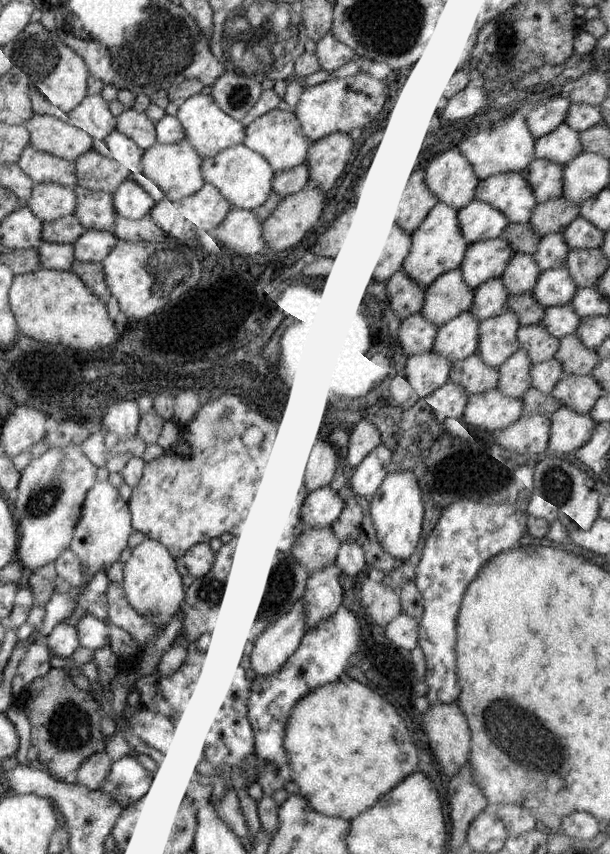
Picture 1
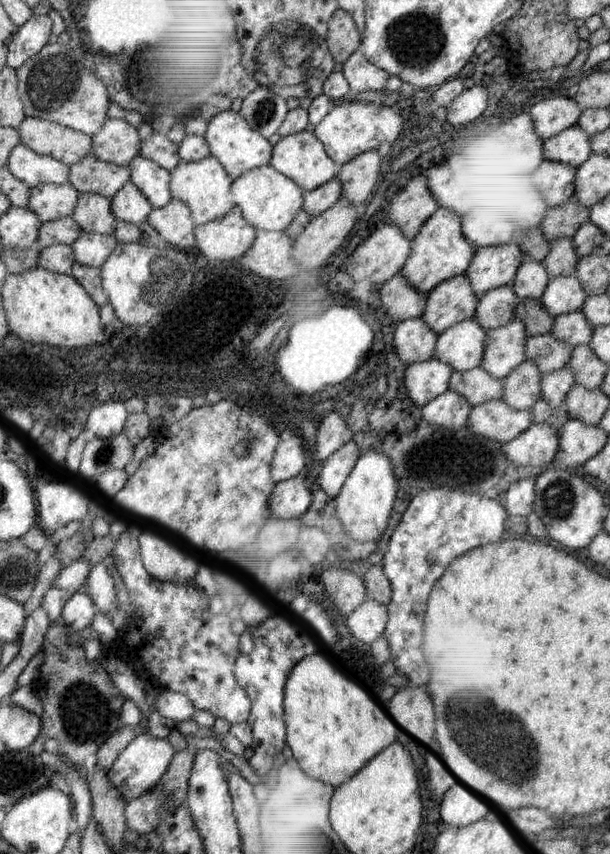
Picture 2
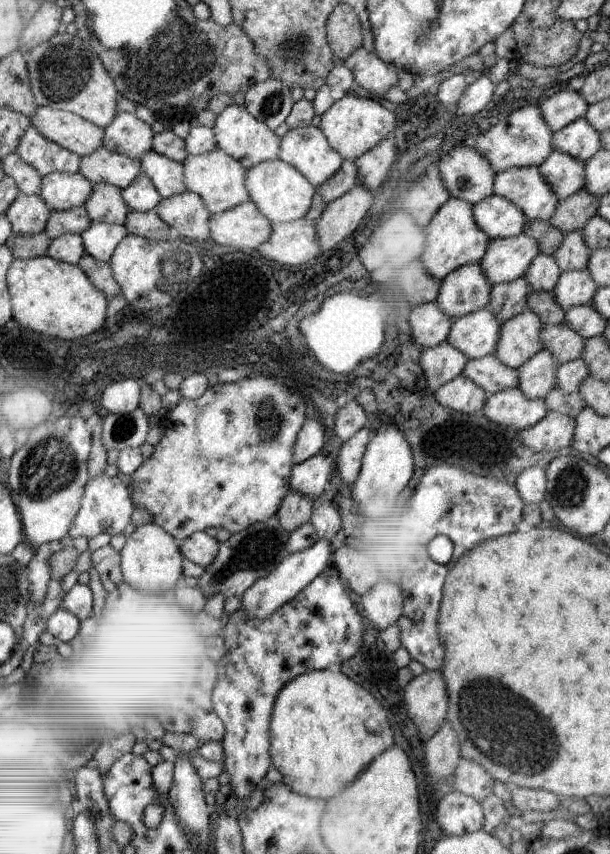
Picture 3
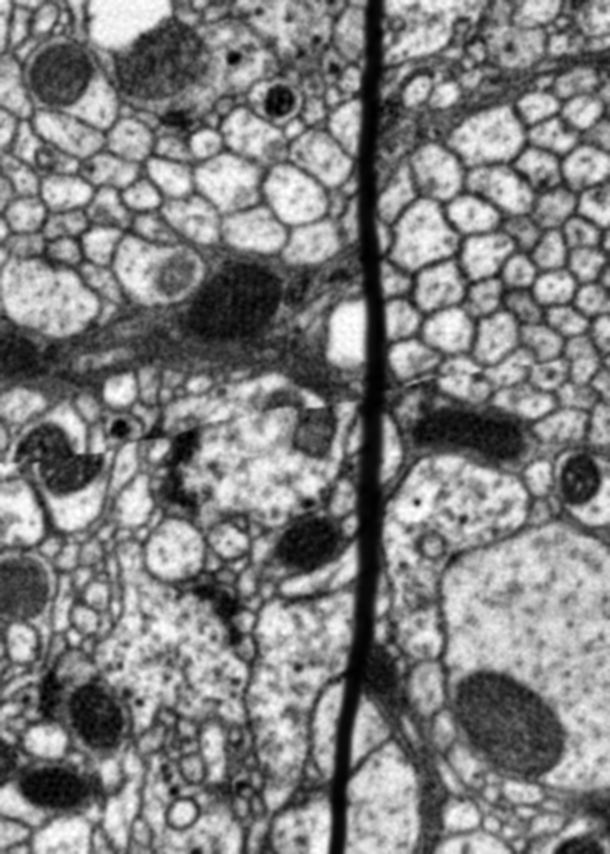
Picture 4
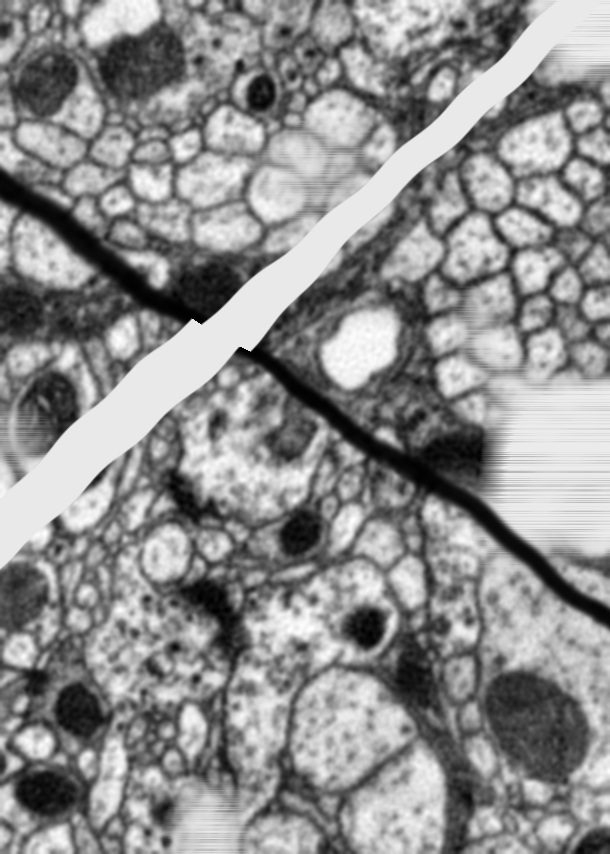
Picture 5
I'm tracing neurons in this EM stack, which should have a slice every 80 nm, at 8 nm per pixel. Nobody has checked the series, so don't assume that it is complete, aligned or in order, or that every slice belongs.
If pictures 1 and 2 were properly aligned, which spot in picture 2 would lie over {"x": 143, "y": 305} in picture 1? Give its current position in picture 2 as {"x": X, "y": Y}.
{"x": 135, "y": 312}

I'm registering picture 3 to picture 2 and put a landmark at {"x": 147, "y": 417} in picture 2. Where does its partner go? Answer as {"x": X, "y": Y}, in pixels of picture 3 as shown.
{"x": 161, "y": 401}

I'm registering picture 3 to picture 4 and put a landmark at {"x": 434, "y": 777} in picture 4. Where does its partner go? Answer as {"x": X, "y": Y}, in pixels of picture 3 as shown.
{"x": 439, "y": 781}

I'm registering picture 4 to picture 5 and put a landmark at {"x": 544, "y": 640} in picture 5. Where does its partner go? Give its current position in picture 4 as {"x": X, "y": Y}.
{"x": 519, "y": 641}

